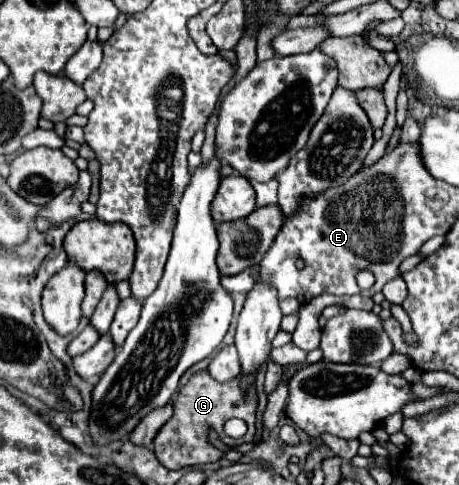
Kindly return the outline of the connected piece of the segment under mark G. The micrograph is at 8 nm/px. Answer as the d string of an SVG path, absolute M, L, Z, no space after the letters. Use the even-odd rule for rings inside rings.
M198 371L192 375L192 379L180 389L178 399L174 401L174 415L172 419L158 431L156 439L154 439L154 455L158 457L158 461L166 467L166 469L184 469L184 467L192 467L192 465L204 465L204 463L214 463L218 461L224 451L216 449L210 441L208 441L208 429L216 429L218 437L222 443L226 445L242 445L242 443L250 443L256 435L256 407L258 407L258 399L256 399L256 389L252 387L246 395L242 395L240 389L240 377L226 381L226 383L218 383L212 381L212 377L208 377L208 371ZM232 417L244 419L248 425L248 431L242 439L230 439L224 433L224 423Z

